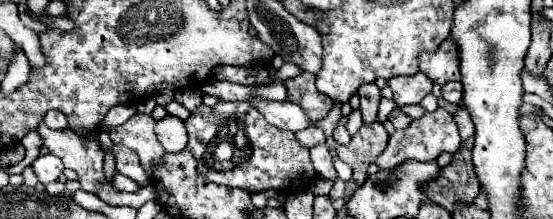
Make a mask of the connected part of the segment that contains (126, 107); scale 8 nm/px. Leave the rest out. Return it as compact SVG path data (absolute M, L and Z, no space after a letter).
M120 104L110 109L103 124L115 128L129 120L137 112L134 104Z

